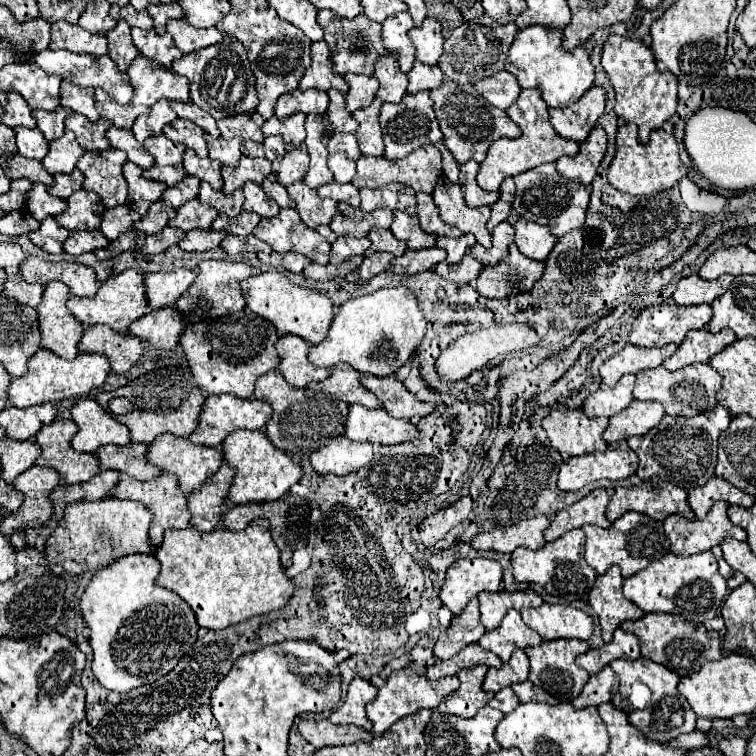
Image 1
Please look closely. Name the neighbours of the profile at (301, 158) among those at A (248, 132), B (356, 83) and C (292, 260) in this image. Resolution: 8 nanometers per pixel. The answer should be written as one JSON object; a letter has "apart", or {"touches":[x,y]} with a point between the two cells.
{"A":"apart","B":"apart","C":"apart"}

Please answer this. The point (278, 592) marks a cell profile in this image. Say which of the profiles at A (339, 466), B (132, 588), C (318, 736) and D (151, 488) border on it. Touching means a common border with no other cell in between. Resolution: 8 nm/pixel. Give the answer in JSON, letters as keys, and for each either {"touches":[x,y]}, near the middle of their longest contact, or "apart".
{"A":"apart","B":{"touches":[175,592]},"C":"apart","D":{"touches":[171,528]}}

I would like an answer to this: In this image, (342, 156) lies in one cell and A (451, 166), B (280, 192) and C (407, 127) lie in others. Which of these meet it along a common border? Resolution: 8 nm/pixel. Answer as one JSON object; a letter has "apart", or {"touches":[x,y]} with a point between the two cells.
{"A":"apart","B":"apart","C":"apart"}

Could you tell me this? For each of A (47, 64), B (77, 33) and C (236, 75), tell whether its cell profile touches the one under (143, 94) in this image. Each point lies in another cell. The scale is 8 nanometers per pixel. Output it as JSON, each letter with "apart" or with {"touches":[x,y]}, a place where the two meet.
{"A":{"touches":[131,85]},"B":"apart","C":{"touches":[185,77]}}

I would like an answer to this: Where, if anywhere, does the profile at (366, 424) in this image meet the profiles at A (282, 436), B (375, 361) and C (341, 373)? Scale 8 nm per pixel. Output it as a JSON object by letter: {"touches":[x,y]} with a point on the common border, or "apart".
{"A":{"touches":[346,419]},"B":"apart","C":{"touches":[364,405]}}

